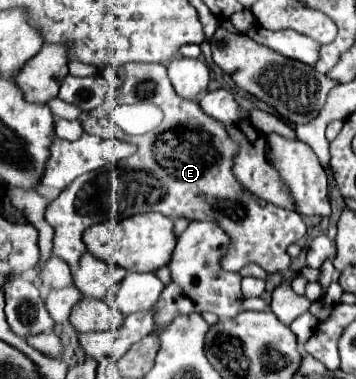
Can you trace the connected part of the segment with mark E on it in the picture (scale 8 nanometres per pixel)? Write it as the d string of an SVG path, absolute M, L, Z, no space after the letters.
M124 64L118 68L118 76L120 86L112 102L134 104L138 100L148 100L164 112L162 124L142 136L128 136L118 126L110 124L106 108L80 114L78 120L88 134L116 136L136 144L138 150L122 160L122 164L132 170L142 170L148 176L118 176L118 164L110 164L76 178L44 212L46 222L54 228L52 254L76 268L86 250L82 232L88 226L102 220L116 222L138 212L160 212L168 218L222 222L222 228L230 236L230 244L228 254L220 258L220 266L228 272L238 272L244 264L256 262L266 272L280 272L284 278L292 278L294 270L290 270L292 260L286 248L306 234L302 216L294 210L274 206L238 184L230 170L236 144L230 142L220 122L200 110L198 102L184 102L174 92L164 64Z

